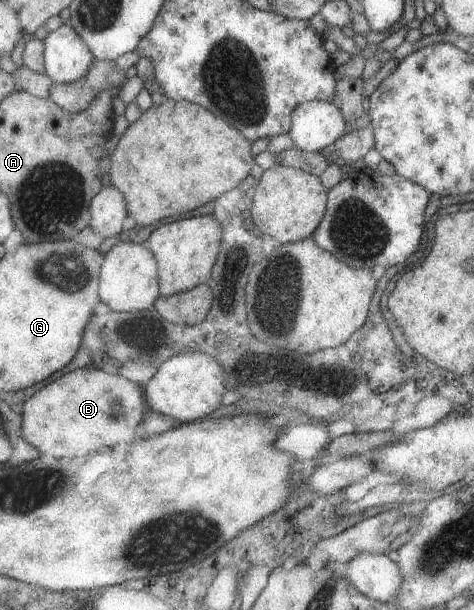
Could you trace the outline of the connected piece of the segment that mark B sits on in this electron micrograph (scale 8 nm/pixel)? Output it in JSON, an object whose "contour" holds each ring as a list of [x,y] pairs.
{"contour":[[[82,367],[65,373],[52,383],[42,388],[31,397],[23,406],[23,434],[34,444],[42,454],[51,453],[59,458],[75,458],[97,452],[101,446],[115,446],[129,444],[139,438],[139,424],[143,422],[150,406],[146,399],[145,386],[141,383],[128,380],[120,373],[109,374],[105,370]]]}

